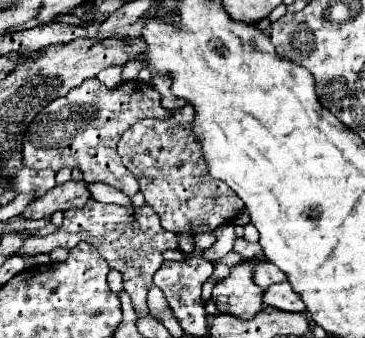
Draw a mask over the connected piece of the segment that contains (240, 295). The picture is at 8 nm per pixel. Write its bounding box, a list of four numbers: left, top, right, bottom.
[212,263,262,319]

